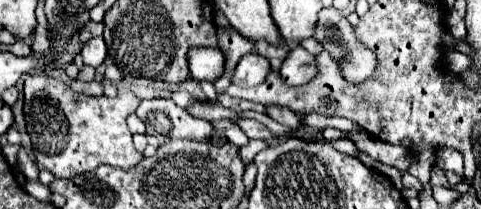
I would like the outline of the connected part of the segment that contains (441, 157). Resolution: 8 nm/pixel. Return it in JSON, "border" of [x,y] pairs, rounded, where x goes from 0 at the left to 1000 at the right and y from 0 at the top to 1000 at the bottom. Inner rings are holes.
{"border":[[[917,708],[904,727],[904,775],[921,804],[921,813],[938,813],[954,842],[963,842],[963,746],[954,746],[946,718],[933,708]]]}

